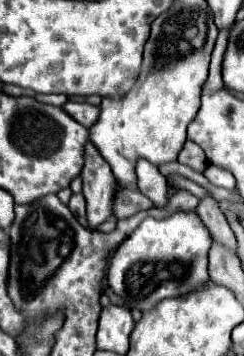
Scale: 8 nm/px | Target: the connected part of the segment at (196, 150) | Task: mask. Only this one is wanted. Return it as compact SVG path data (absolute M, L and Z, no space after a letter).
M185 141L177 161L183 165L189 165L191 169L195 169L199 173L203 173L207 169L207 159L203 157L203 149L199 145L195 145L193 141Z

